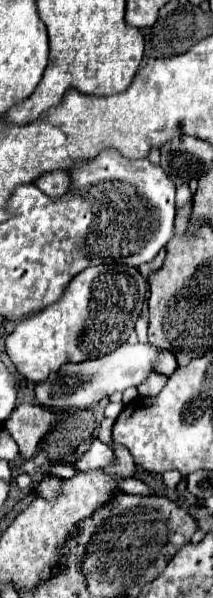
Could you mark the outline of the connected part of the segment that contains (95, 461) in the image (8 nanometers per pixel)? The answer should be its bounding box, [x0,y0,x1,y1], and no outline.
[70,438,114,472]

